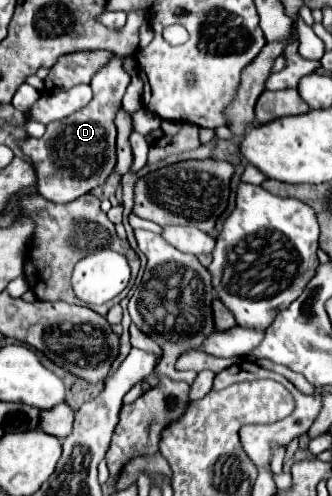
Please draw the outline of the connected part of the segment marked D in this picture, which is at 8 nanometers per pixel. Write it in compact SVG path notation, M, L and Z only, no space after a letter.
M116 56L108 66L104 66L92 78L90 86L94 98L82 110L52 122L46 126L42 138L24 138L18 142L20 150L30 158L36 170L36 190L50 202L70 202L82 194L104 186L108 176L116 166L116 126L114 114L116 106L122 102L122 96L130 84L128 72L122 68L120 56Z

